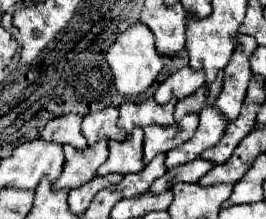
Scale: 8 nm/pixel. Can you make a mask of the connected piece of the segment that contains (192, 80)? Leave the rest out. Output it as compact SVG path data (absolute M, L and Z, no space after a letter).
M182 67L158 85L154 99L160 105L168 103L170 99L180 101L180 99L196 93L202 85L204 85L204 73L194 73L190 67Z

